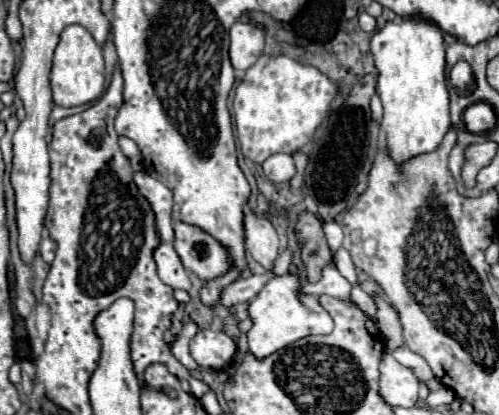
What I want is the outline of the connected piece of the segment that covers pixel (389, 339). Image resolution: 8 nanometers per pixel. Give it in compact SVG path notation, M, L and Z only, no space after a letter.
M373 296L373 302L377 306L377 314L373 320L381 332L385 346L387 348L399 348L403 342L403 332L401 332L401 322L397 320L395 308L387 300L383 300L381 296Z

